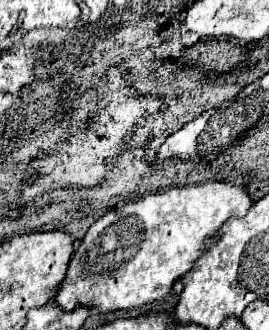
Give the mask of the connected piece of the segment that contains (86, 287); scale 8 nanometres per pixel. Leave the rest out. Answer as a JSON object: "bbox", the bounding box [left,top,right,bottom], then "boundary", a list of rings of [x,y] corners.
{"bbox":[54,181,252,313],"boundary":[[[208,181],[192,187],[172,187],[164,193],[150,195],[136,203],[126,203],[120,209],[108,211],[86,231],[80,247],[68,263],[68,273],[64,281],[58,285],[54,303],[60,305],[64,311],[72,311],[74,307],[82,305],[100,313],[108,313],[160,301],[170,293],[174,281],[190,271],[192,263],[206,251],[208,237],[214,235],[228,219],[244,217],[250,207],[252,201],[246,189],[222,181]]]}

